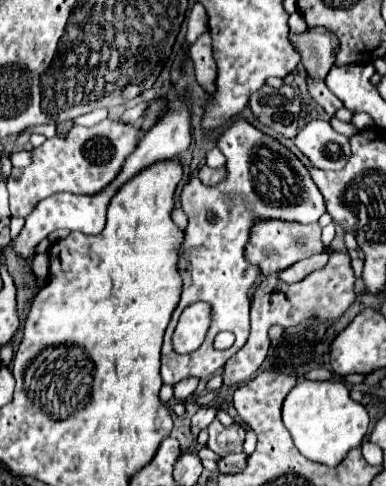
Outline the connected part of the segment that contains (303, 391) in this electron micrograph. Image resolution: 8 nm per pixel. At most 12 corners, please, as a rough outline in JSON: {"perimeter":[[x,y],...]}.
{"perimeter":[[301,380],[283,424],[305,458],[335,468],[369,414],[343,382]]}

